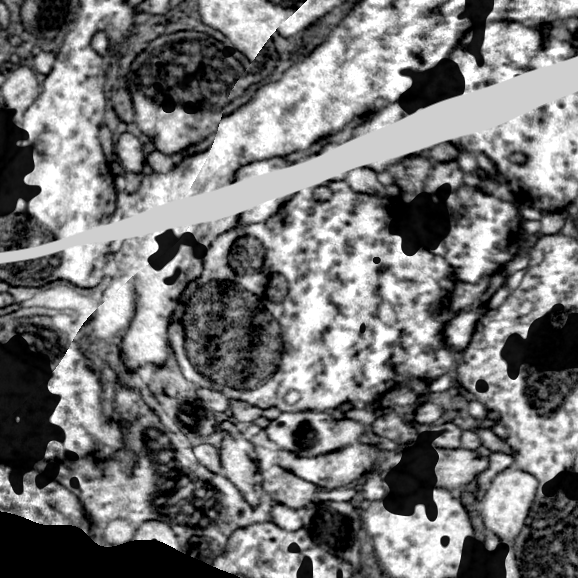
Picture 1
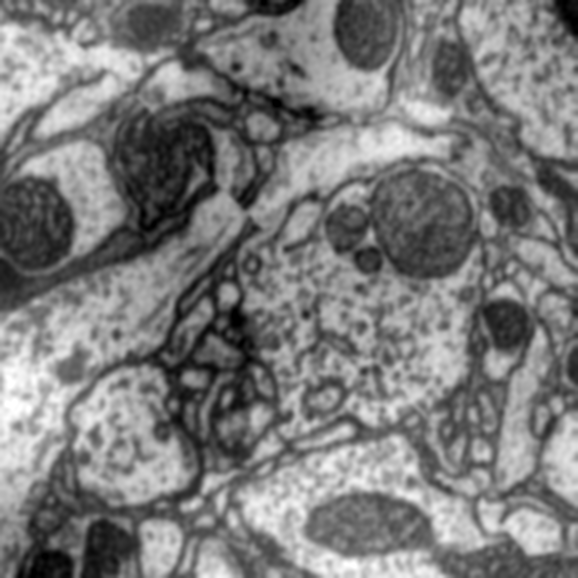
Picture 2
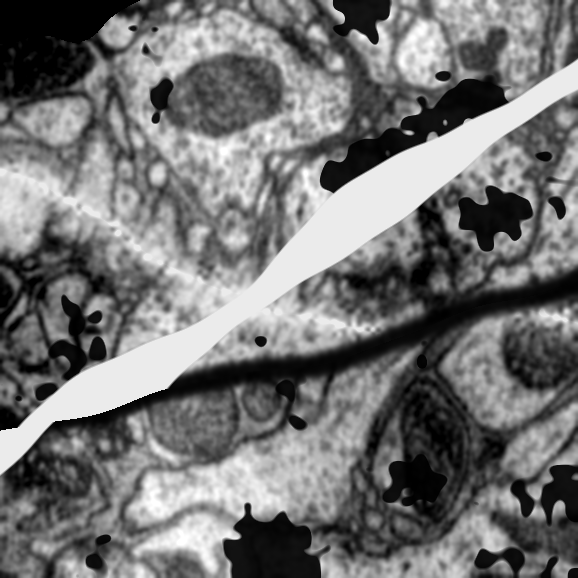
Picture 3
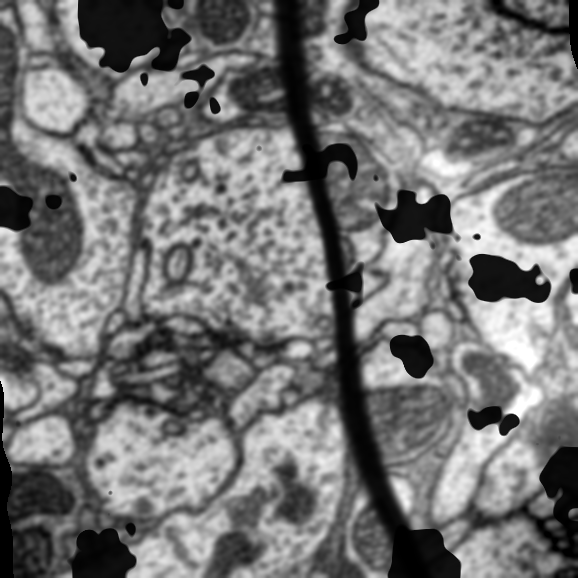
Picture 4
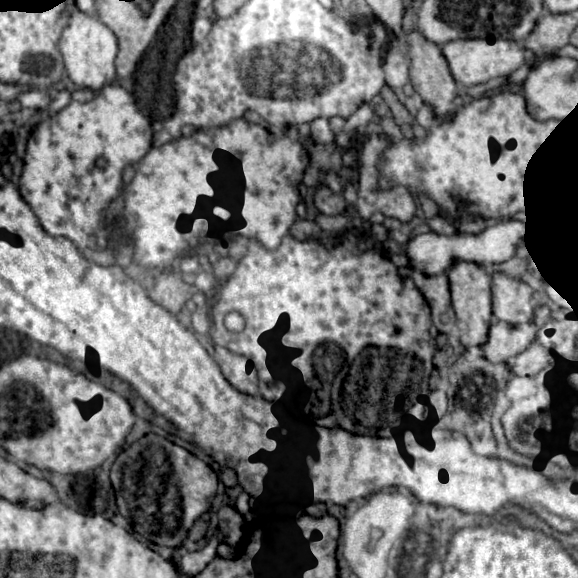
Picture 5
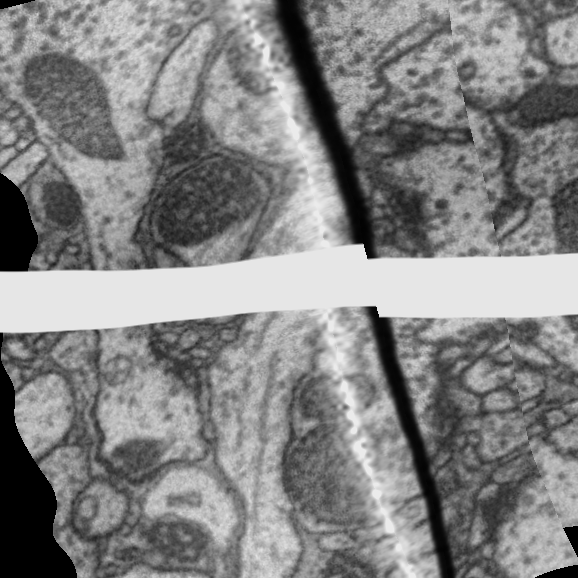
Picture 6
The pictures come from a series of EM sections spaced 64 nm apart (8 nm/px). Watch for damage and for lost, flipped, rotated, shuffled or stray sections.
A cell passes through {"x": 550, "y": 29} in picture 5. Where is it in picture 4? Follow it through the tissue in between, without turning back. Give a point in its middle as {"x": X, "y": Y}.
{"x": 36, "y": 26}

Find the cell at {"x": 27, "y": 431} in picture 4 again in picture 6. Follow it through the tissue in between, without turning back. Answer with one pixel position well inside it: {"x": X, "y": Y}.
{"x": 571, "y": 40}

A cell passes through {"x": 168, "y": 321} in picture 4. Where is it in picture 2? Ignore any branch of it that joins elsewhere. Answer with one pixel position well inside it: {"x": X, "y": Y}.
{"x": 264, "y": 386}

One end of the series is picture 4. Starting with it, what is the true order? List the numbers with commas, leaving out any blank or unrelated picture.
4, 2, 1, 3, 6, 5

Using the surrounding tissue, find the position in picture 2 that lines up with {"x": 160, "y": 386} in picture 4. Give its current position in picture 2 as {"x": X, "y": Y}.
{"x": 204, "y": 427}

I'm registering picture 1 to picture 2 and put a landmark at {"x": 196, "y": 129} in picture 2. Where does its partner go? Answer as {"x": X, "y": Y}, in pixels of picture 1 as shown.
{"x": 148, "y": 79}

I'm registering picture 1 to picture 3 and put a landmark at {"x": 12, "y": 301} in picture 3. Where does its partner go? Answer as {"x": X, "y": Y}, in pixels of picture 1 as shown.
{"x": 319, "y": 512}

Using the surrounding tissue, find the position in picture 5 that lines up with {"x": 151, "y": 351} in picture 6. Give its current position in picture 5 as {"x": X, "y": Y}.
{"x": 227, "y": 552}

